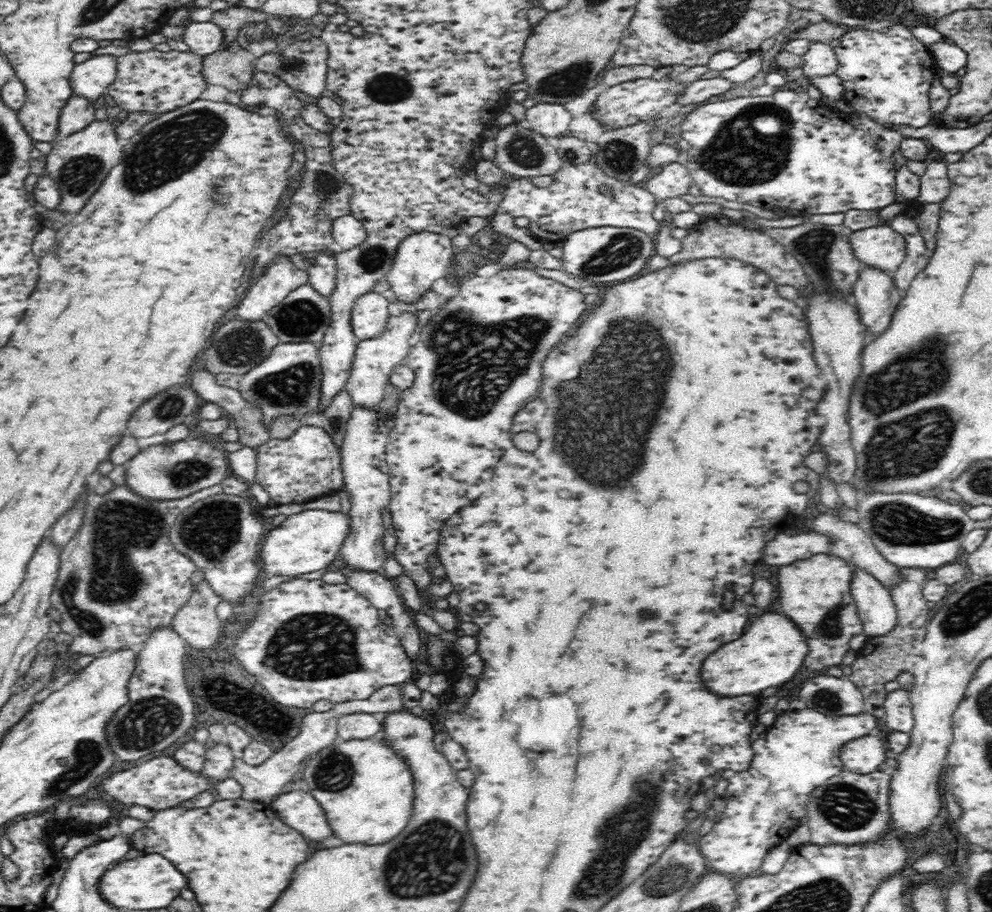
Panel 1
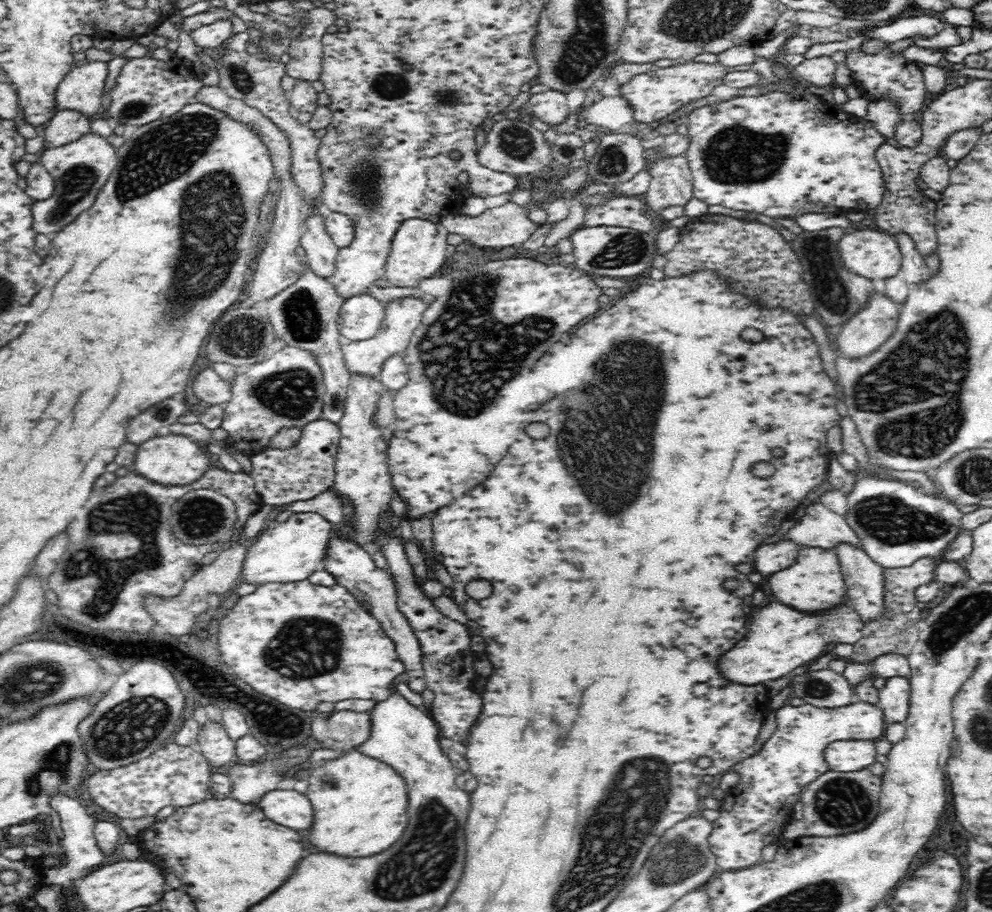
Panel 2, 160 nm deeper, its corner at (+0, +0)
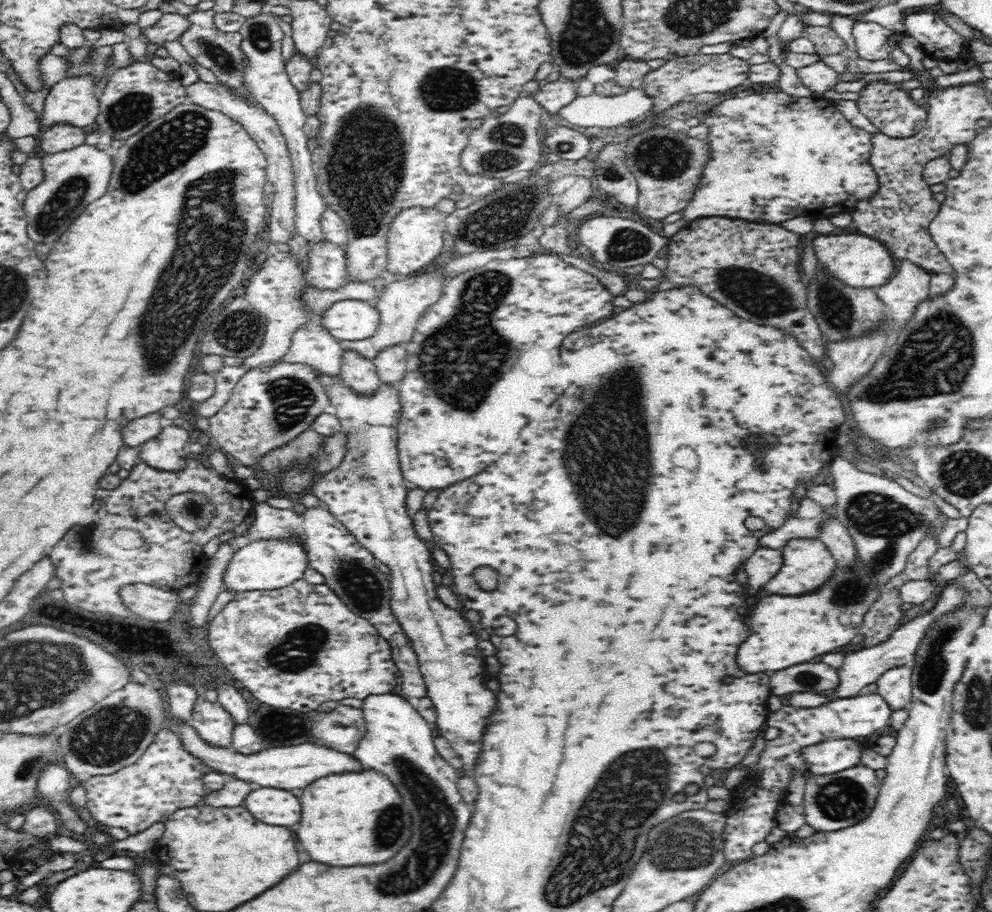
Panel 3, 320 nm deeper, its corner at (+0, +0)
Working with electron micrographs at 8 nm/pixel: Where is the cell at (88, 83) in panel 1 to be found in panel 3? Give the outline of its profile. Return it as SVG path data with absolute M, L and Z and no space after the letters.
M90 76L64 78L50 89L38 118L40 131L56 125L90 126L98 116L98 99Z

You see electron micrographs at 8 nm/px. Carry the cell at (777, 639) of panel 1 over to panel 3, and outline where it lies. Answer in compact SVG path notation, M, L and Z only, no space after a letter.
M835 456L828 466L834 478L833 490L837 495L836 505L833 506L834 512L850 533L856 548L856 556L850 566L836 566L832 576L826 580L828 584L820 586L812 594L766 596L758 602L758 606L752 610L748 618L752 636L748 636L748 640L739 646L736 657L740 668L750 674L766 672L766 670L782 670L850 644L861 633L864 616L878 600L883 586L905 569L908 557L926 536L926 528L933 524L936 530L939 530L943 526L938 518L939 510L934 506L933 501L918 498L908 490L904 490L900 484L880 475L860 471L852 460L847 458Z

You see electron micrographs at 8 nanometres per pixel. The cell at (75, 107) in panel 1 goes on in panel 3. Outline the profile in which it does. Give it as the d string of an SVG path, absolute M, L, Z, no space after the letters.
M70 125L51 126L42 134L40 149L45 155L68 152L85 144L84 137L85 135L81 128Z

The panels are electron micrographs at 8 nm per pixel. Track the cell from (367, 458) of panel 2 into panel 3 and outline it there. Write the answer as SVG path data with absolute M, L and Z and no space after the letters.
M343 350L340 374L344 384L358 394L372 394L380 388L381 380L373 360L355 350Z

